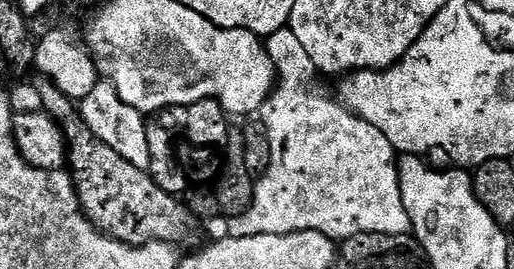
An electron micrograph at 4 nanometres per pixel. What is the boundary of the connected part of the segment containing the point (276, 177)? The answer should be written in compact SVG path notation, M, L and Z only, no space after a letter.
M291 28L267 35L266 45L270 60L276 65L278 81L271 96L260 107L258 118L264 122L272 142L272 159L267 172L255 183L250 208L227 223L227 233L233 238L241 238L313 230L333 234L340 240L359 234L409 233L412 225L402 204L398 155L390 140L386 140L386 136L382 136L374 124L352 114L343 102L335 97L332 99L324 94L315 94L308 87L314 75L313 64L306 56L306 48L298 44L298 36L294 36Z

